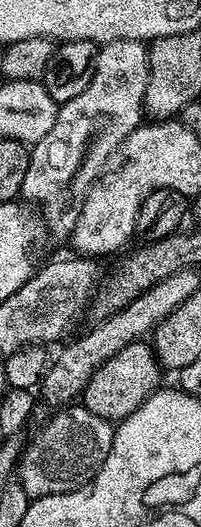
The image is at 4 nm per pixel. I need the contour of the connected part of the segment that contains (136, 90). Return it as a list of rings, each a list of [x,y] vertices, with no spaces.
[[[115,40],[109,44],[99,45],[94,76],[90,79],[86,90],[70,101],[61,103],[54,126],[50,126],[50,134],[46,134],[46,138],[31,145],[30,166],[26,169],[26,179],[22,181],[20,196],[29,205],[35,206],[38,212],[38,207],[40,207],[40,212],[44,215],[44,220],[54,235],[64,236],[64,238],[71,237],[74,226],[78,222],[80,213],[78,201],[81,199],[82,193],[97,179],[98,173],[105,167],[103,164],[111,156],[113,159],[114,154],[119,153],[124,139],[135,128],[140,127],[142,117],[145,115],[144,99],[146,98],[147,81],[148,44],[145,41]]]

